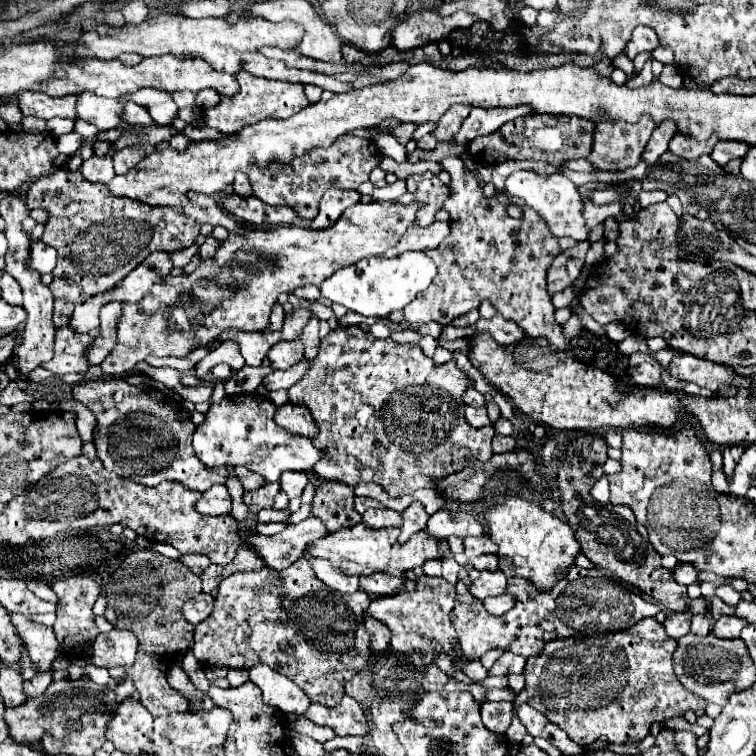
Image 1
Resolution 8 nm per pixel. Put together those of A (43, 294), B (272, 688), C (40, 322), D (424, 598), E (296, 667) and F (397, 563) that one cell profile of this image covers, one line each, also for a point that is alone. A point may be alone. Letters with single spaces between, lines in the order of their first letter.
A C
B
D
E
F

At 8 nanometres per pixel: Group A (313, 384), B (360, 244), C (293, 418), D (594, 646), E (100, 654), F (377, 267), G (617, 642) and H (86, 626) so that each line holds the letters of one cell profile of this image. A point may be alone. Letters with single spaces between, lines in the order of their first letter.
A
B
C
D G
E
F
H

